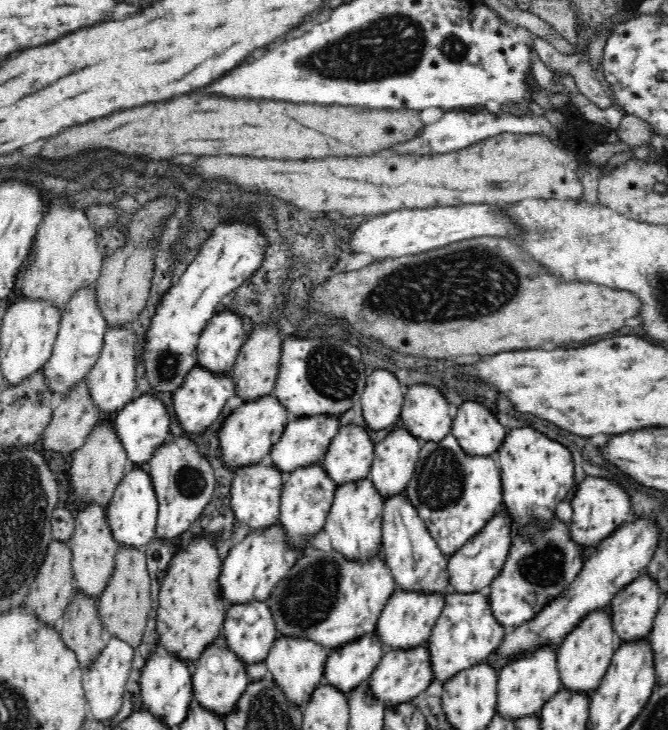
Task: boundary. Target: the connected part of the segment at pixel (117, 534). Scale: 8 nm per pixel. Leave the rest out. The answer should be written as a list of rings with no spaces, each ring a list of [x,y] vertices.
[[[129,469],[107,508],[106,521],[116,543],[125,548],[142,550],[155,539],[158,503],[147,469]]]

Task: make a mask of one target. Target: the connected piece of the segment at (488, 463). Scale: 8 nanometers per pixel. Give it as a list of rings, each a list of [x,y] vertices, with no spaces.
[[[450,434],[439,445],[422,444],[416,461],[415,473],[408,484],[406,498],[416,509],[418,516],[424,521],[428,532],[434,538],[443,555],[452,556],[462,546],[475,538],[492,517],[502,512],[500,473],[493,460],[484,460],[482,457],[466,457],[460,449],[458,441]]]

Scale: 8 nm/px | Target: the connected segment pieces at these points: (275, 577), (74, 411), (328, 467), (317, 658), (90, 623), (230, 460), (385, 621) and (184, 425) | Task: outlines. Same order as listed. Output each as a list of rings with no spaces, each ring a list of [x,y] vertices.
[[[279,524],[271,526],[266,532],[250,532],[245,537],[240,544],[232,546],[218,572],[217,592],[220,592],[220,600],[226,608],[265,603],[275,586],[287,576],[300,557],[296,552],[289,552],[285,546],[284,533]]]
[[[82,382],[70,398],[58,401],[36,450],[44,448],[48,452],[71,458],[72,454],[82,448],[99,424],[99,414],[94,411],[92,401],[88,398],[89,394]]]
[[[358,425],[342,427],[329,444],[321,468],[336,488],[369,478],[374,460],[373,438]]]
[[[279,636],[272,645],[271,653],[266,660],[268,676],[270,676],[276,688],[284,695],[290,705],[304,709],[310,704],[315,690],[323,684],[324,664],[328,652],[320,648],[320,645],[312,644],[312,641],[300,641],[294,638]]]
[[[76,592],[58,630],[60,641],[76,657],[82,672],[91,669],[107,645],[107,639],[104,638],[103,629],[97,617],[96,605],[97,603],[92,600],[86,602],[84,596],[79,596]]]
[[[264,398],[257,404],[240,405],[224,420],[219,430],[218,459],[225,472],[236,474],[266,462],[271,448],[281,439],[289,418],[276,398]]]
[[[396,588],[387,600],[377,620],[374,637],[380,641],[384,652],[411,652],[427,644],[432,629],[444,608],[445,599],[438,596],[420,596],[418,593],[406,593]]]
[[[196,365],[180,390],[173,396],[172,410],[174,410],[174,417],[176,416],[182,432],[185,432],[183,436],[204,434],[214,424],[214,421],[218,420],[226,401],[234,396],[232,381],[229,377],[220,377],[216,380],[216,377],[208,376],[204,369]]]

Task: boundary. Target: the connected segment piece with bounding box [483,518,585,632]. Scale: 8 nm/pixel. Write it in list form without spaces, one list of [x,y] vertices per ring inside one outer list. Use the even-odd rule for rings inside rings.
[[[559,518],[550,530],[540,533],[532,542],[524,542],[513,536],[499,576],[483,593],[489,612],[506,632],[523,625],[574,582],[578,573],[583,570],[584,561],[576,545],[569,539],[568,526]]]

